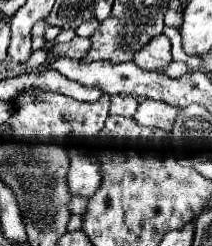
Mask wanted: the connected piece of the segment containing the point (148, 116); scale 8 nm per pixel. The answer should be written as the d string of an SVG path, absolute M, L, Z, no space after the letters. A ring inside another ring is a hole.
M144 99L138 105L138 111L134 115L138 125L146 125L146 127L158 127L164 131L170 131L176 117L180 113L180 107L162 103L162 101L152 101L152 99Z

